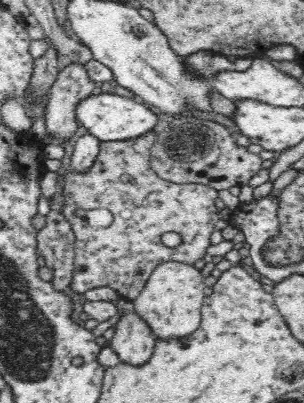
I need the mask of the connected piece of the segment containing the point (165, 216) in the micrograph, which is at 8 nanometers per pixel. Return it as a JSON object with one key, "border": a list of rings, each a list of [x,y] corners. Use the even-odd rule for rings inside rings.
{"border":[[[152,128],[136,138],[100,141],[94,164],[85,173],[68,173],[63,178],[62,194],[66,199],[63,216],[75,235],[72,290],[78,294],[108,286],[133,301],[162,262],[194,265],[198,259],[207,258],[210,237],[221,221],[215,206],[217,190],[204,184],[170,182],[154,173],[149,152],[157,136]],[[96,208],[112,212],[113,221],[108,228],[90,228],[78,216],[78,210]],[[166,233],[177,233],[180,243],[174,248],[161,246],[161,237]]]}

